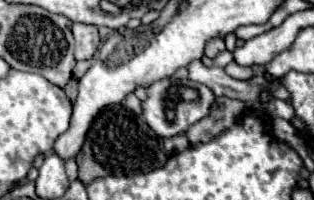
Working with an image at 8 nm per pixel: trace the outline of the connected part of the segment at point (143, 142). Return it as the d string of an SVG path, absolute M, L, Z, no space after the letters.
M110 105L92 121L86 141L76 155L78 179L90 183L92 179L106 175L136 175L162 167L166 159L168 153L162 139L140 119L140 115L132 113L124 105Z

